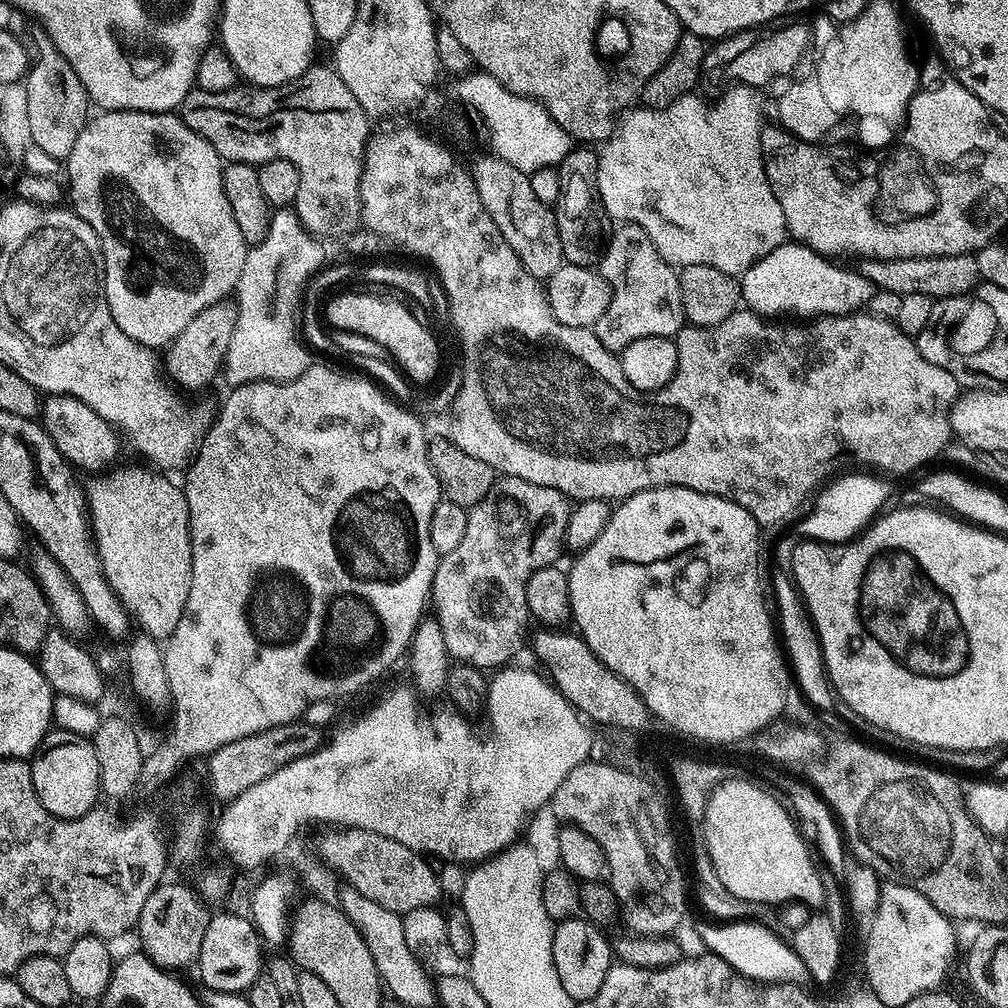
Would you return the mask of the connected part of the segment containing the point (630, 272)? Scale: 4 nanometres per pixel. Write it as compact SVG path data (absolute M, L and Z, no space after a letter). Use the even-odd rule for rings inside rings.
M627 222L617 228L620 229L611 233L598 265L600 275L612 288L612 301L594 326L598 342L613 354L623 352L630 342L638 342L638 338L675 337L686 324L677 269L658 254L646 230Z

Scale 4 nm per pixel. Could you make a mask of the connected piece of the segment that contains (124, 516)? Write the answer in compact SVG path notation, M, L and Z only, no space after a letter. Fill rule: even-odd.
M143 467L116 468L113 472L104 470L93 475L96 477L88 486L86 484L86 516L106 582L138 625L139 631L154 637L157 642L164 642L174 634L174 626L178 626L190 594L192 547L188 533L188 503L179 483L171 484L164 477L167 475L151 467Z

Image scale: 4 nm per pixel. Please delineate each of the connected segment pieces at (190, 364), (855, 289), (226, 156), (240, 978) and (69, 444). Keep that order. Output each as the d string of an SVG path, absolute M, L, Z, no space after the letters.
M232 298L214 302L203 308L198 314L198 318L194 318L194 322L190 322L190 326L186 326L186 330L182 334L178 334L178 338L172 341L166 352L168 355L166 370L167 373L169 370L172 374L171 379L177 385L182 384L186 388L202 388L215 376L218 376L224 358L228 354L230 338L234 334L234 326L238 322L239 309L239 304Z
M786 242L739 277L743 303L757 316L765 318L784 318L780 316L787 312L792 318L853 315L863 309L860 307L871 298L874 288L858 270L851 272L836 264L839 263L818 255L805 244Z
M332 66L310 67L298 79L277 88L237 86L225 92L211 92L193 87L180 103L178 115L194 134L214 146L224 162L259 166L271 160L285 160L294 162L294 166L304 172L357 172L359 176L364 173L364 147L370 135L370 118Z
M232 912L213 915L206 926L206 934L202 934L202 950L198 961L200 980L205 984L205 989L247 993L249 986L262 974L260 944L262 937L247 915L235 916Z
M48 394L43 397L38 416L44 425L44 433L52 439L54 446L69 464L78 468L100 470L115 458L117 429L94 414L94 410L86 406L86 402L66 394Z

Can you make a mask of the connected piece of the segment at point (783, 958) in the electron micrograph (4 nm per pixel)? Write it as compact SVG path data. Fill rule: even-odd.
M708 922L700 924L696 932L705 948L711 955L718 956L734 966L743 976L752 980L770 984L799 984L809 983L810 977L802 958L794 954L791 943L787 939L779 940L768 928L763 928L760 922ZM807 982L807 983L806 983Z

